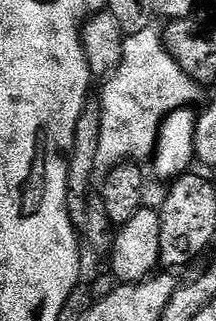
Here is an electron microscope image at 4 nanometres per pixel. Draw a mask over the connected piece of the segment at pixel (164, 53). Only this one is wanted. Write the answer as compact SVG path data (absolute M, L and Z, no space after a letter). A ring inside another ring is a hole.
M151 25L147 29L139 29L139 33L134 35L126 35L125 44L123 45L123 61L119 61L119 65L114 69L113 74L104 80L105 88L101 91L99 102L101 105L101 128L99 129L99 153L95 157L95 172L108 173L114 171L121 163L130 161L149 161L152 160L157 150L157 139L161 136L161 127L165 123L165 119L171 113L175 113L181 107L189 107L197 99L197 91L199 85L187 73L183 73L183 69L175 61L175 57L165 45L165 36L162 28L157 25Z

